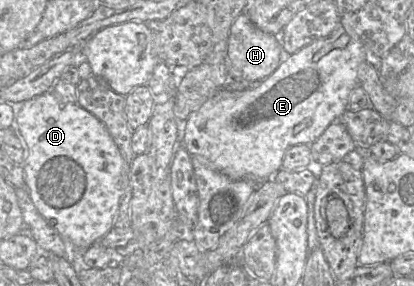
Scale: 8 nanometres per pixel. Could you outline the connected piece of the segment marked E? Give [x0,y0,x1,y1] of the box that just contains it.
[184,23,369,184]

